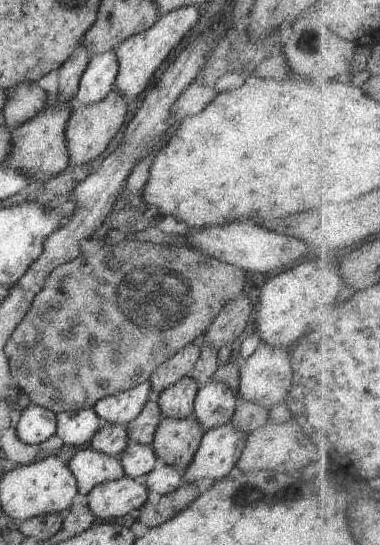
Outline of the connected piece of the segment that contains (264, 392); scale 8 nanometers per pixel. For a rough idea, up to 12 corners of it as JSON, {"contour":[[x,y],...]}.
{"contour":[[260,342],[240,363],[238,397],[269,410],[290,388],[288,354]]}

